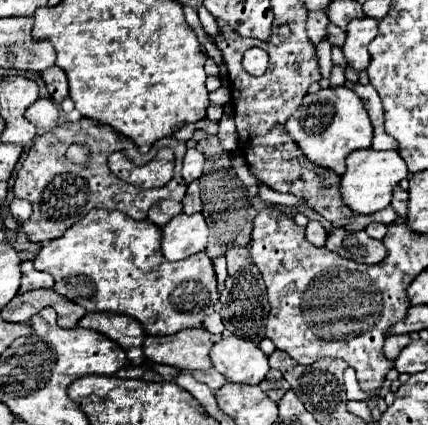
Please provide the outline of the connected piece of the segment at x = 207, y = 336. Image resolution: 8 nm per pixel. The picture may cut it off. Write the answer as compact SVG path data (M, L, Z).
M190 328L172 336L146 336L142 344L148 360L176 366L180 370L208 370L212 334L206 328Z

